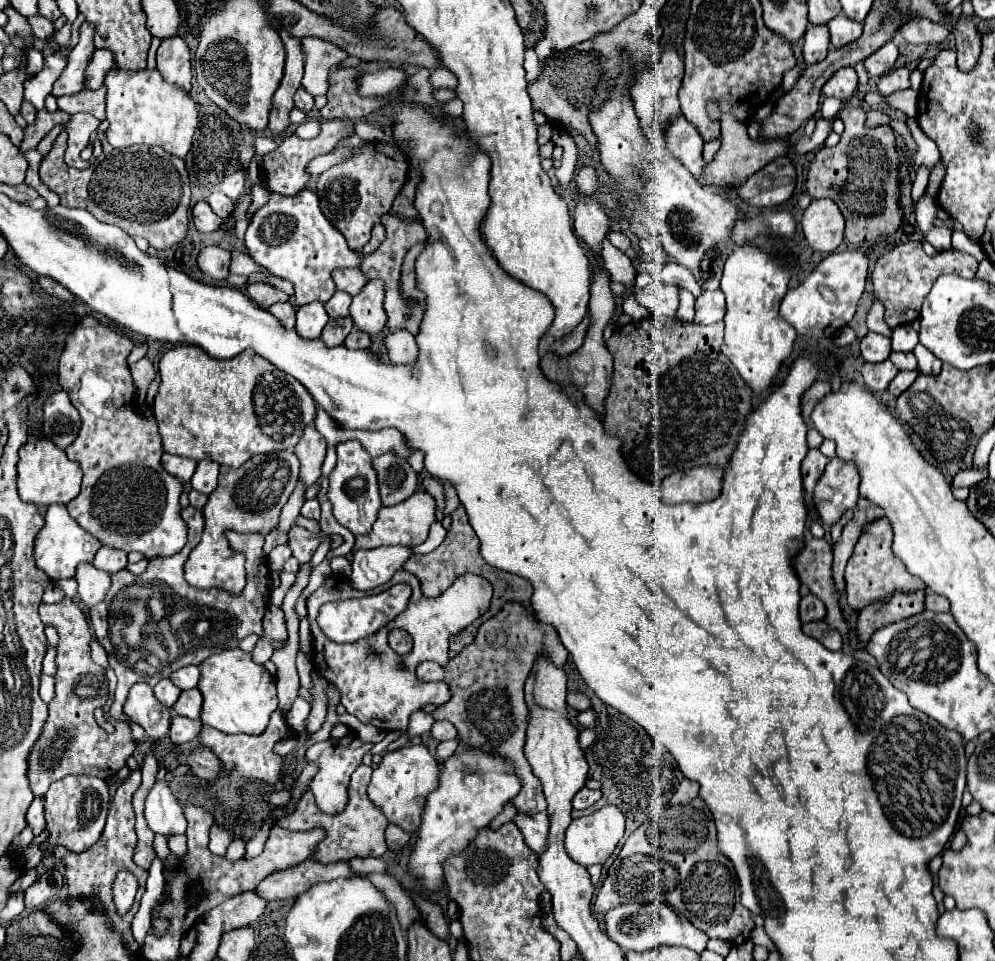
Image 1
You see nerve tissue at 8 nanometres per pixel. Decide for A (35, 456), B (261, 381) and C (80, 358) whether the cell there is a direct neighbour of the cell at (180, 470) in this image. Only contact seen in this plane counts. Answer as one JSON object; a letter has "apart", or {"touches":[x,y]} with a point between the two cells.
{"A":"apart","B":{"touches":[181,455]},"C":{"touches":[168,472]}}

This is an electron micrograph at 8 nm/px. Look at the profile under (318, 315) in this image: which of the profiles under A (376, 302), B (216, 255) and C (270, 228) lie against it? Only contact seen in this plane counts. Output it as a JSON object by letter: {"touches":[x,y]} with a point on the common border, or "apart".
{"A":"apart","B":"apart","C":{"touches":[310,302]}}

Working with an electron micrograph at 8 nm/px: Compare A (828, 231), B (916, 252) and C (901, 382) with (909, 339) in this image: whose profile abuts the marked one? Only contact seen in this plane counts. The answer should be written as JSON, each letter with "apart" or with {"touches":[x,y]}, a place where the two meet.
{"A":"apart","B":{"touches":[900,324]},"C":"apart"}

